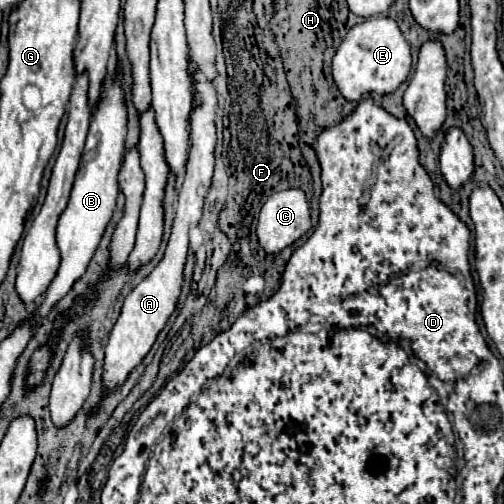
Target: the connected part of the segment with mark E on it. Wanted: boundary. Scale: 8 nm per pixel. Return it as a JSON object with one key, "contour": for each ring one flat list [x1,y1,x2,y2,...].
{"contour":[[373,17,355,25,333,57,333,79,347,101,361,101,369,93,389,95,407,79,411,71,411,49,397,23,389,17]]}

